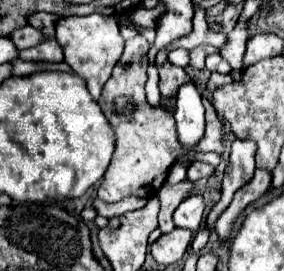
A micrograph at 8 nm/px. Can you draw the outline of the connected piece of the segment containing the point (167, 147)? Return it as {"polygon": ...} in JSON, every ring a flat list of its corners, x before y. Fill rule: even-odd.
{"polygon":[[142,35,128,39,120,61,116,63,110,79,102,87,100,109,106,115,116,137,116,149,112,161,98,187,98,197,102,201,112,203,130,195,146,197,146,199,156,195,156,191,162,187,162,183,168,177,170,165,182,153,182,147,176,139,172,113,168,113,164,107,152,109,144,97,148,49,150,45]]}

